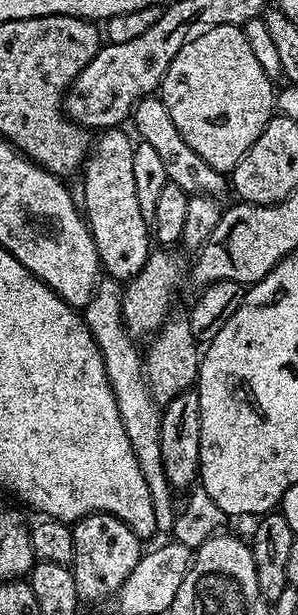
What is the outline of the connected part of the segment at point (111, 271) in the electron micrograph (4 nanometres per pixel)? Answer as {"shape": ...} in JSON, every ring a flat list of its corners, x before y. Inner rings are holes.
{"shape":[[106,129,101,132,102,135,93,140,90,148,90,154,86,157,86,162,80,172,80,178,82,178,82,199,80,195,80,203,84,208,84,218,87,227,90,228,92,237,94,238,94,244,96,245,96,253,98,254,98,262,101,270,105,272,109,278,117,279,119,281,129,281,132,277,136,277,136,273,140,273,140,269,144,267,148,261,148,257,152,254,152,231,148,226,148,221,144,217,144,213,140,213,140,201,136,201,136,180,132,173,132,153,134,152,135,140,131,138,129,134,125,135,125,130,122,129]]}

